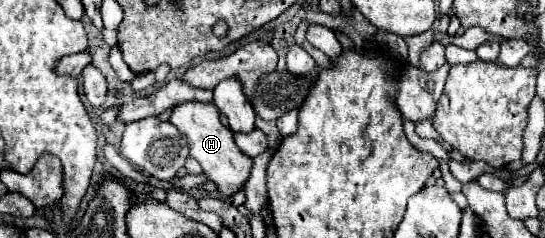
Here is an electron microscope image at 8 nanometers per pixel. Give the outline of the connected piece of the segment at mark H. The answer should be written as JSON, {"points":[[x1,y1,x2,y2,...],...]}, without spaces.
{"points":[[184,101,172,107,170,123,184,135,190,147,190,155,202,165,204,173,210,181,218,185,218,191,226,197,232,197,236,191,240,191,250,175,252,159,242,155,232,139,232,131,226,129,220,123,220,113,214,103,202,103,202,101]]}

